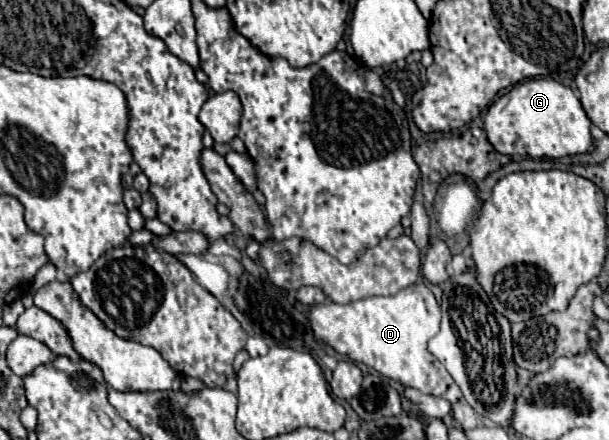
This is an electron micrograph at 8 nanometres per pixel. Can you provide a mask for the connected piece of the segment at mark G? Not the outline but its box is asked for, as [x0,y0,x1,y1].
[483,78,593,158]

